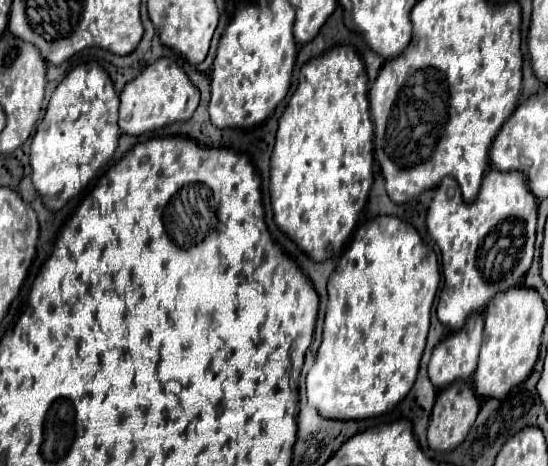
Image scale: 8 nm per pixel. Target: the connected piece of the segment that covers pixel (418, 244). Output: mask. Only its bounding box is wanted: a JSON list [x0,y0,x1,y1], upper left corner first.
[307,217,439,421]

